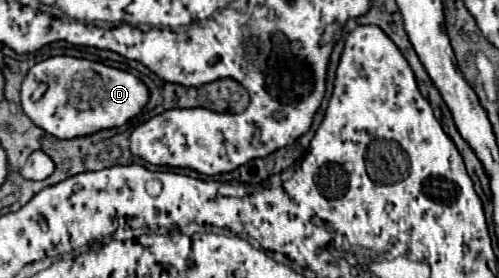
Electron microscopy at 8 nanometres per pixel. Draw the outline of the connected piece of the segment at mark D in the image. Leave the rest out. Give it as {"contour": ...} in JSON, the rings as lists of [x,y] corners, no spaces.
{"contour":[[[45,59],[29,69],[21,87],[21,107],[25,115],[57,139],[75,139],[101,129],[121,127],[133,119],[147,101],[149,89],[141,79],[127,71],[105,67],[103,63],[87,59]]]}

